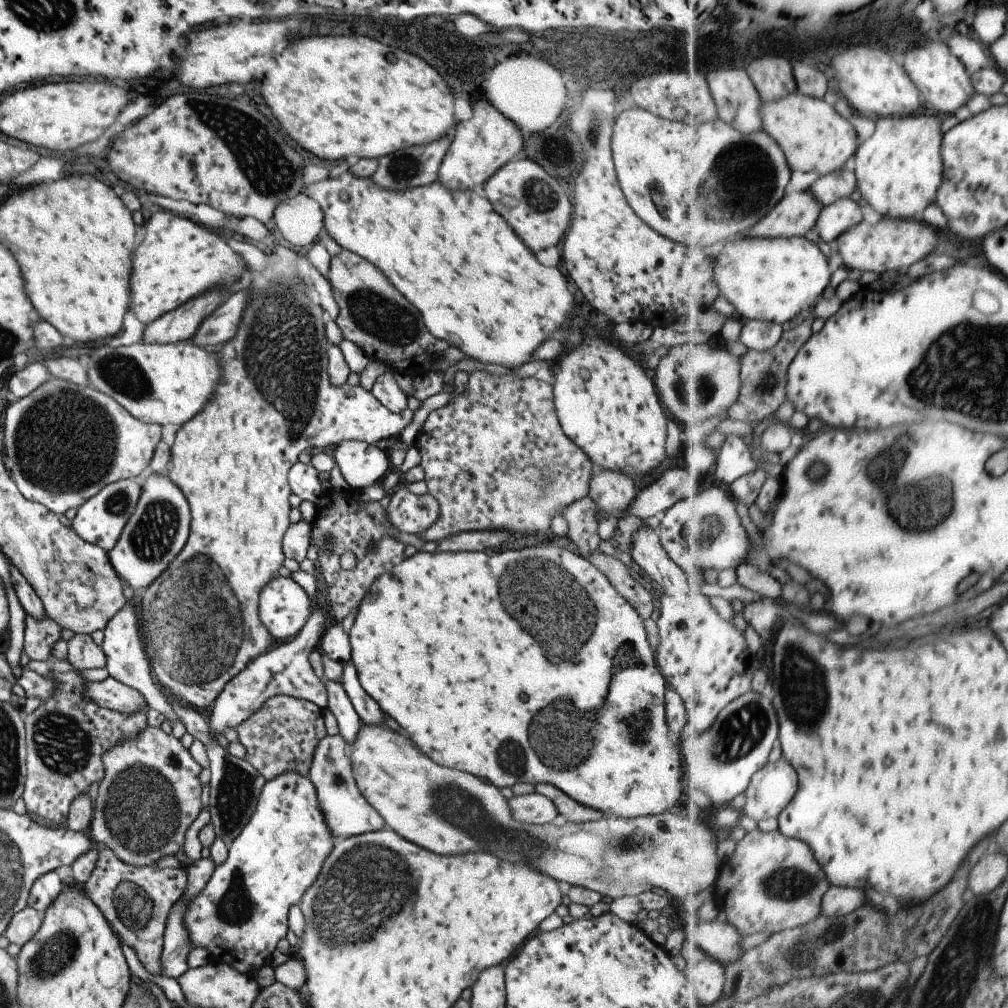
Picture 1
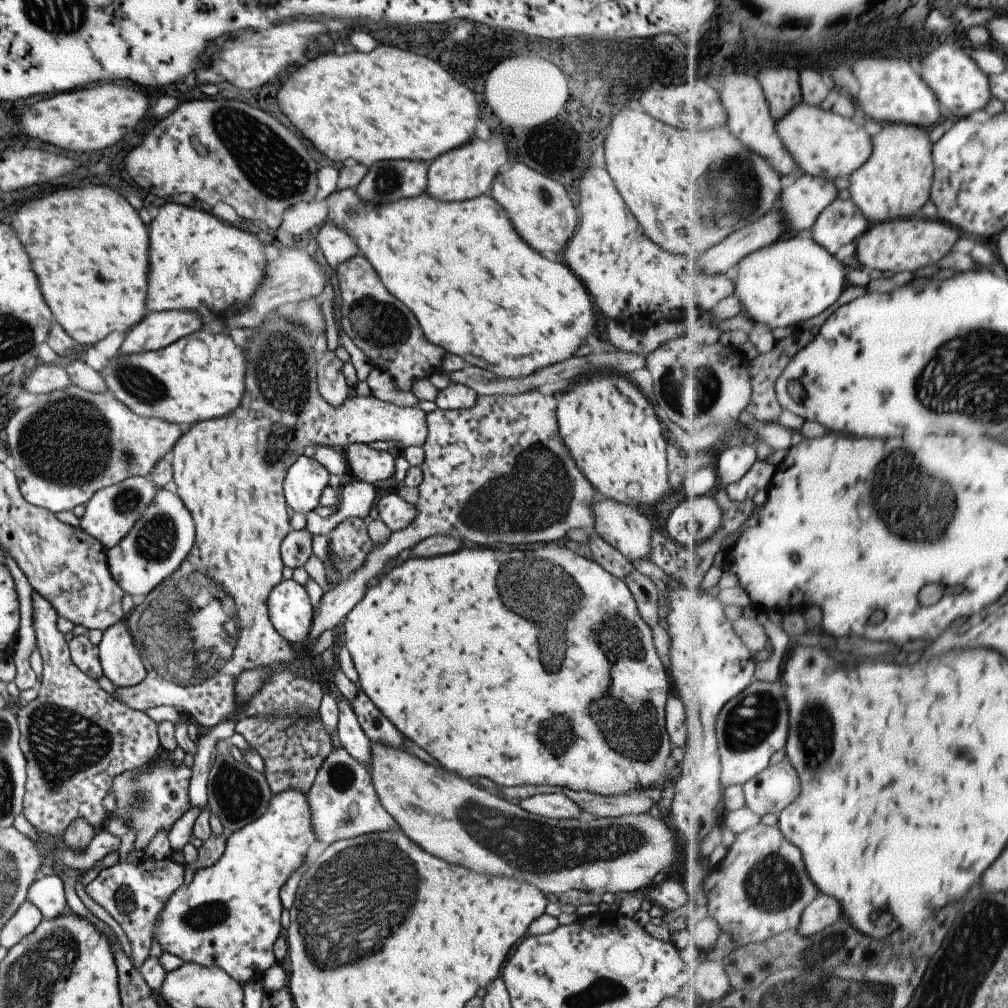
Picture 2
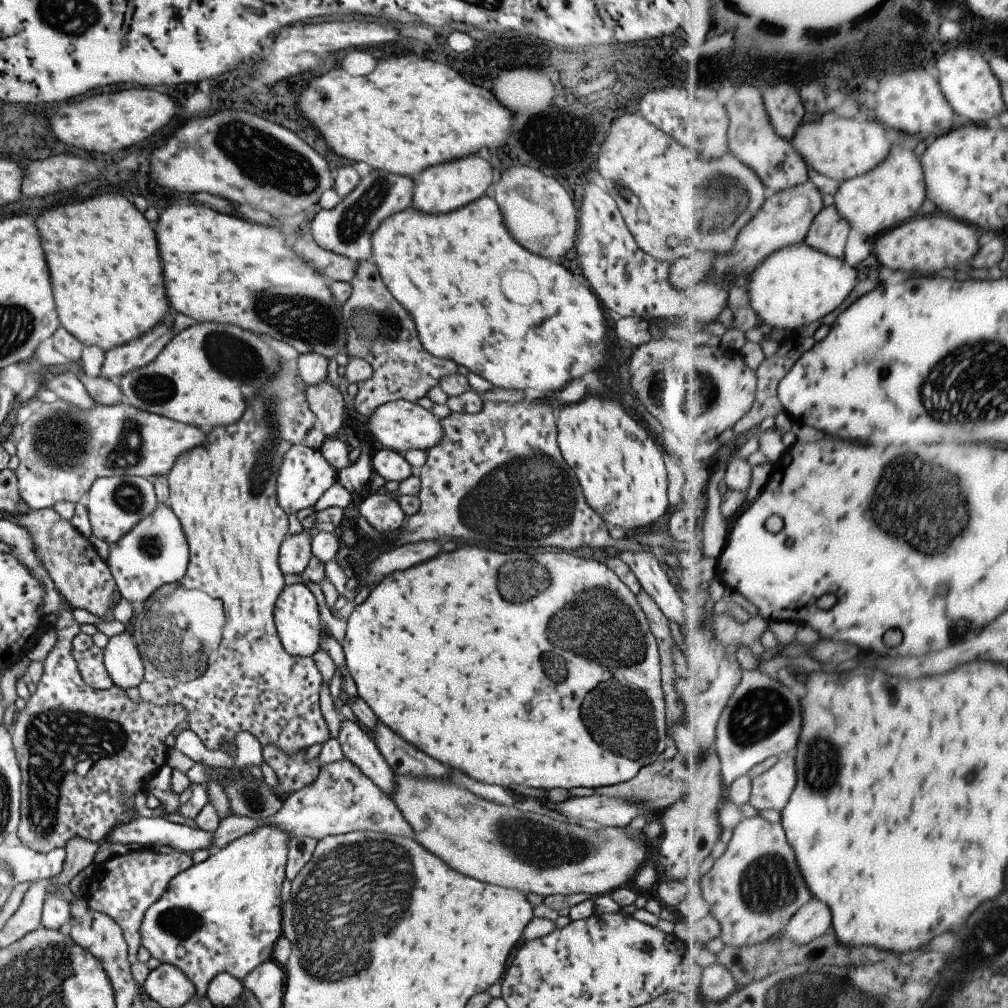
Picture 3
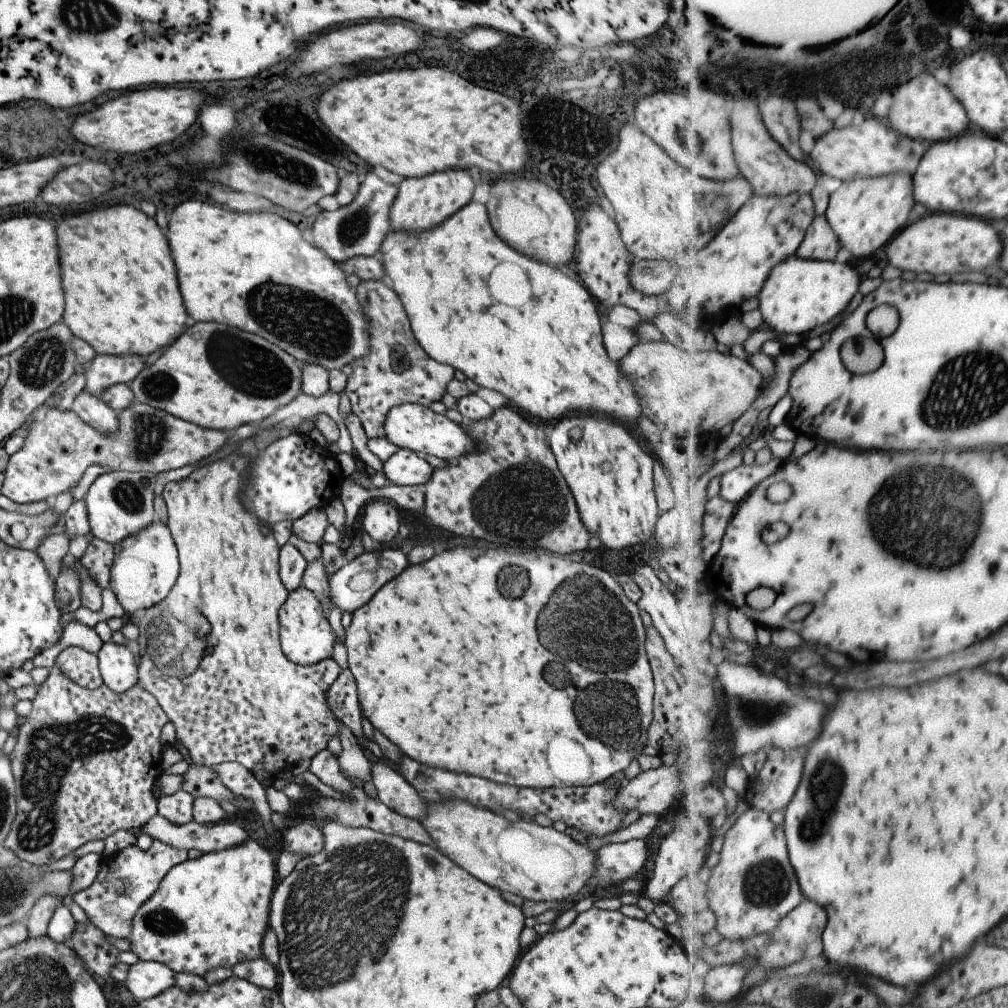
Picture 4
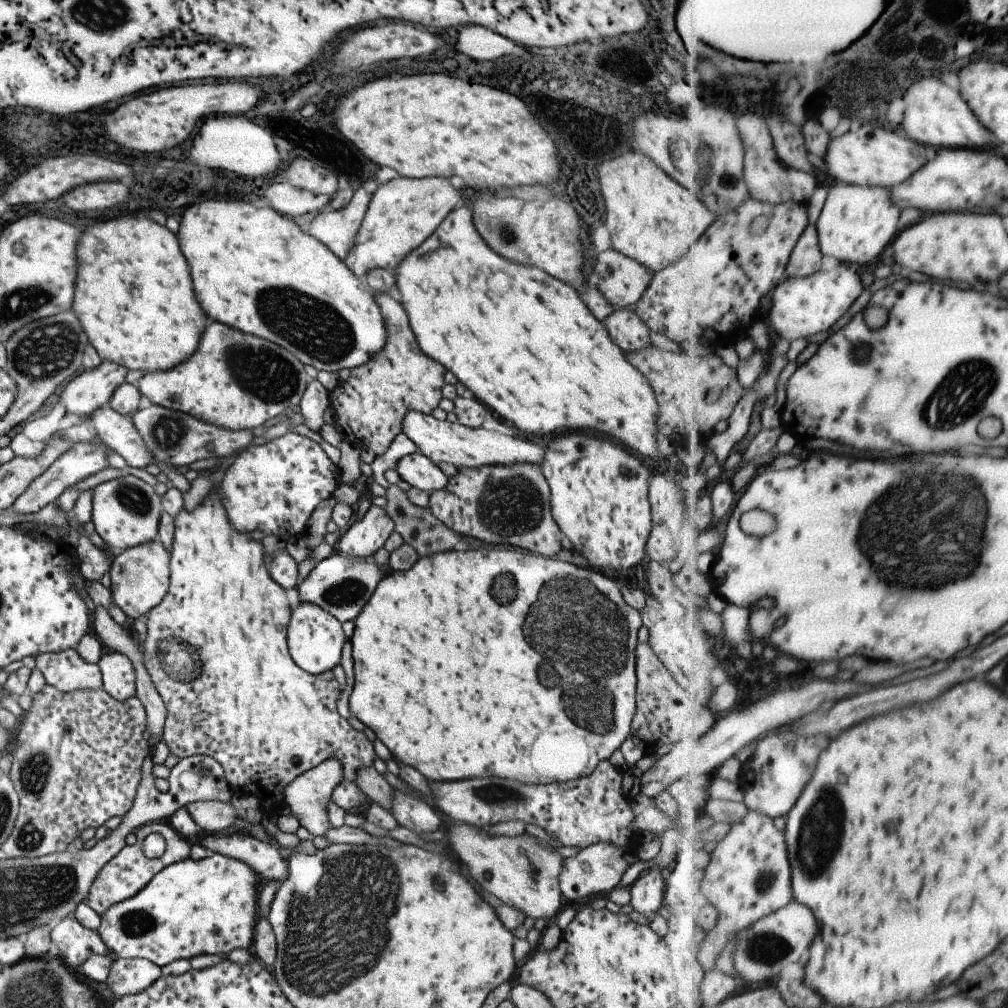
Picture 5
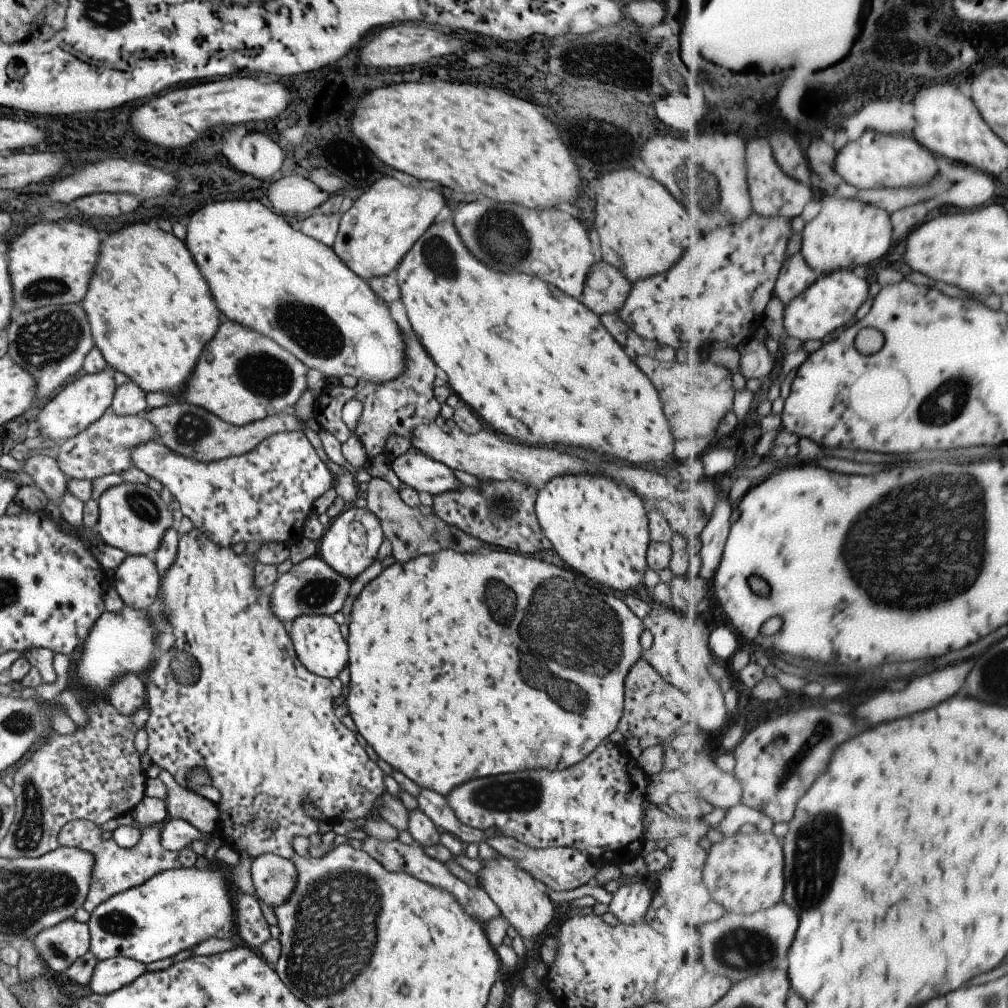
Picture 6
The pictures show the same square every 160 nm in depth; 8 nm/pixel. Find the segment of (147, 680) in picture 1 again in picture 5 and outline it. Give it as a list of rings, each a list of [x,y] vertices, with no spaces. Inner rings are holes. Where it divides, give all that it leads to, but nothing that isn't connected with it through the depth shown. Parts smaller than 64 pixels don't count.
[[[119,651],[105,652],[96,662],[100,670],[102,689],[116,701],[123,702],[134,695],[133,665]]]

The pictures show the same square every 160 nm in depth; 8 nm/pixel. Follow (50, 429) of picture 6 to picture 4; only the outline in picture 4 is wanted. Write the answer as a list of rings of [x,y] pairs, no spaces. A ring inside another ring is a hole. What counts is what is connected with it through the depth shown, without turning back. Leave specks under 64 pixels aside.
[[[95,355],[85,370],[83,391],[99,396],[108,386],[115,383],[127,384],[147,364],[147,358],[137,355]]]

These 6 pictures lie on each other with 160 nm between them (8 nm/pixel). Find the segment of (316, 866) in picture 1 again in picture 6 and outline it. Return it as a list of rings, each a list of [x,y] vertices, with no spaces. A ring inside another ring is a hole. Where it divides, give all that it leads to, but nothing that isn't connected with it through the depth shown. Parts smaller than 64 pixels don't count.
[[[213,862],[203,870],[185,867],[167,869],[154,874],[139,886],[104,900],[90,912],[86,922],[90,934],[88,951],[98,961],[127,957],[146,965],[175,956],[181,950],[191,950],[196,944],[208,938],[233,940],[236,932],[233,906],[234,889],[232,888],[233,885],[230,883],[225,866],[218,862]]]

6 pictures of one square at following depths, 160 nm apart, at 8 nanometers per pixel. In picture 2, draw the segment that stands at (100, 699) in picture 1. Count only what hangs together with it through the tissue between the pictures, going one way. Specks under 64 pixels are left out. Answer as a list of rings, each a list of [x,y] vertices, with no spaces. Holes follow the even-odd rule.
[[[273,312],[267,314],[266,322],[261,328],[252,329],[251,336],[240,338],[244,348],[245,357],[245,370],[244,370],[244,391],[242,392],[239,404],[229,413],[214,419],[202,420],[194,422],[192,425],[185,427],[183,433],[177,439],[171,450],[171,466],[172,466],[172,480],[171,488],[179,495],[183,501],[186,509],[191,515],[194,524],[194,545],[191,547],[187,558],[179,564],[170,575],[167,575],[155,588],[149,591],[143,598],[140,604],[134,606],[131,610],[130,616],[127,618],[127,628],[131,638],[133,639],[138,658],[142,662],[143,668],[146,670],[145,678],[136,685],[129,687],[115,687],[111,696],[123,703],[127,708],[132,711],[144,711],[146,708],[155,708],[155,706],[172,706],[177,711],[183,711],[186,719],[195,723],[201,732],[208,731],[214,727],[220,720],[227,717],[235,717],[239,712],[245,717],[282,717],[283,715],[291,715],[292,718],[303,717],[310,719],[319,706],[319,701],[324,692],[318,685],[318,678],[316,674],[317,665],[312,660],[310,667],[312,668],[313,677],[299,677],[295,672],[291,673],[286,667],[286,664],[291,659],[298,659],[297,654],[290,650],[289,643],[277,634],[274,626],[268,617],[268,608],[266,600],[268,599],[269,591],[278,583],[281,582],[281,570],[284,564],[280,559],[280,542],[287,532],[290,531],[289,521],[287,519],[287,510],[285,510],[286,502],[282,493],[282,482],[287,472],[287,469],[295,460],[302,455],[305,445],[314,445],[317,447],[326,446],[331,448],[338,448],[343,450],[344,447],[353,443],[371,444],[376,440],[385,440],[389,442],[399,442],[399,449],[404,450],[408,446],[421,447],[426,437],[426,414],[418,407],[398,407],[390,402],[379,400],[373,395],[355,395],[349,394],[343,398],[338,405],[330,405],[318,391],[318,384],[316,382],[316,361],[317,357],[314,354],[313,343],[315,338],[308,332],[307,329],[300,327],[298,324],[292,323],[286,319],[286,316]],[[253,667],[265,667],[268,670],[269,679],[260,687],[260,689],[244,704],[241,705],[241,710],[236,710],[236,702],[234,700],[234,682],[238,676],[247,669]]]

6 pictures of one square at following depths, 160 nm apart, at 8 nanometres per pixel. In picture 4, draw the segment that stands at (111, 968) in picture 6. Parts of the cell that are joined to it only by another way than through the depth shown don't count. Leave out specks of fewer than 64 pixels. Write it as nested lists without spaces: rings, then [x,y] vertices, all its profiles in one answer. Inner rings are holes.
[[[137,961],[122,981],[136,1002],[144,1001],[174,985],[174,972],[157,961]]]

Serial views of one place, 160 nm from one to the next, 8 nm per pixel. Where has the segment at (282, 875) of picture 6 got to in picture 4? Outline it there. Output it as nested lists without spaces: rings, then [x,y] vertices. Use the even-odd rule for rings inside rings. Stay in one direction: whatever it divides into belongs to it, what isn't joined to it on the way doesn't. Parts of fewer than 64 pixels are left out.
[[[155,813],[141,830],[152,840],[187,852],[195,849],[201,854],[220,851],[247,839],[245,827],[238,820],[226,819],[217,824],[202,825],[193,820],[176,825]]]

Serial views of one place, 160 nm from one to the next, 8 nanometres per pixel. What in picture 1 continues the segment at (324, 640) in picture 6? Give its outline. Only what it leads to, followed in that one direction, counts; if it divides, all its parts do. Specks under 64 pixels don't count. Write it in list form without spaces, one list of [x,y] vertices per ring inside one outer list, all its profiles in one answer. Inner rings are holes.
[[[273,576],[259,587],[257,612],[260,623],[267,629],[276,643],[289,641],[306,623],[311,614],[310,599],[303,589],[289,577]]]

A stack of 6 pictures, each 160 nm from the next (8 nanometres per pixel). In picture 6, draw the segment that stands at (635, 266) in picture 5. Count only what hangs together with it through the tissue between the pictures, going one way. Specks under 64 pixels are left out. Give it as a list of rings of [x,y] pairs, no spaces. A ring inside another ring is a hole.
[[[601,259],[587,273],[581,302],[596,315],[615,313],[623,306],[631,285],[617,267]]]

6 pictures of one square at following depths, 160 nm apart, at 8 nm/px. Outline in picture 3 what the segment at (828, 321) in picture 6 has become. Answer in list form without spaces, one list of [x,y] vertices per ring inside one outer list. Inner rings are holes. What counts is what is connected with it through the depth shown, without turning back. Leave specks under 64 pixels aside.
[[[803,242],[778,250],[767,257],[752,272],[745,287],[749,293],[749,304],[757,312],[761,323],[767,323],[775,328],[783,328],[786,332],[791,333],[799,326],[807,326],[807,324],[813,324],[817,320],[821,321],[821,318],[825,318],[827,314],[835,312],[847,300],[847,296],[853,292],[857,282],[857,270],[845,258],[837,258]]]

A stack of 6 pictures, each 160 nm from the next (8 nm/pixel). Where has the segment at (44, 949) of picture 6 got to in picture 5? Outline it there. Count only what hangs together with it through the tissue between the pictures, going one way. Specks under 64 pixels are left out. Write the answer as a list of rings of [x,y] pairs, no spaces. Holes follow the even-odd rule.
[[[73,916],[65,917],[50,930],[50,942],[53,952],[59,954],[63,962],[71,970],[79,966],[91,955],[105,955],[112,961],[119,958],[103,944],[103,941],[96,932],[83,927]]]

